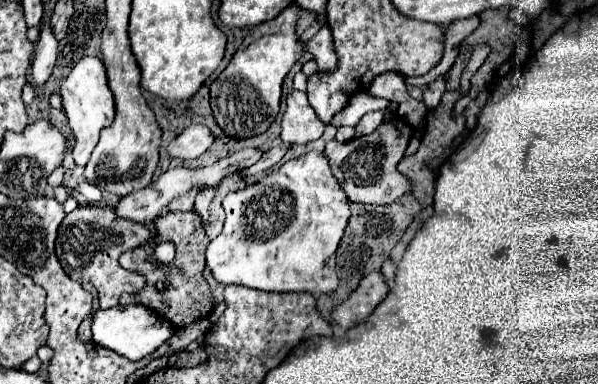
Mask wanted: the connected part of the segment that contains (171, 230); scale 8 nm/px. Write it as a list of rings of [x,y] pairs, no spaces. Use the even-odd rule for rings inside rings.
[[[169,212],[165,216],[159,216],[155,220],[155,242],[169,240],[175,244],[175,262],[171,264],[161,264],[157,258],[153,258],[155,242],[149,242],[145,246],[139,246],[135,250],[129,250],[121,254],[119,266],[133,270],[137,274],[143,274],[147,278],[145,290],[137,294],[123,294],[119,302],[169,302],[169,320],[171,324],[185,328],[191,322],[209,316],[213,310],[215,302],[211,298],[209,284],[203,278],[203,268],[205,268],[205,248],[209,244],[209,238],[203,230],[203,224],[199,222],[199,214],[195,212]]]

